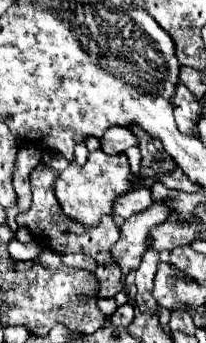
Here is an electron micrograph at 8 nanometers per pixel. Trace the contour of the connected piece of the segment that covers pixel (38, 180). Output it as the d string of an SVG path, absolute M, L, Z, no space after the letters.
M37 165L31 173L31 191L33 191L33 201L31 207L23 213L17 215L17 225L29 229L29 233L35 237L35 241L41 247L51 249L53 253L65 255L65 253L89 253L97 259L99 267L97 267L97 283L99 283L99 297L115 297L119 291L123 291L123 275L121 269L117 267L117 263L113 263L113 255L111 255L111 247L113 243L117 243L117 239L121 237L121 229L115 225L113 217L105 215L103 221L99 223L99 227L95 229L85 229L81 223L71 221L69 217L65 217L65 213L61 211L55 193L51 191L51 179L57 179L57 171L53 171L47 165Z

